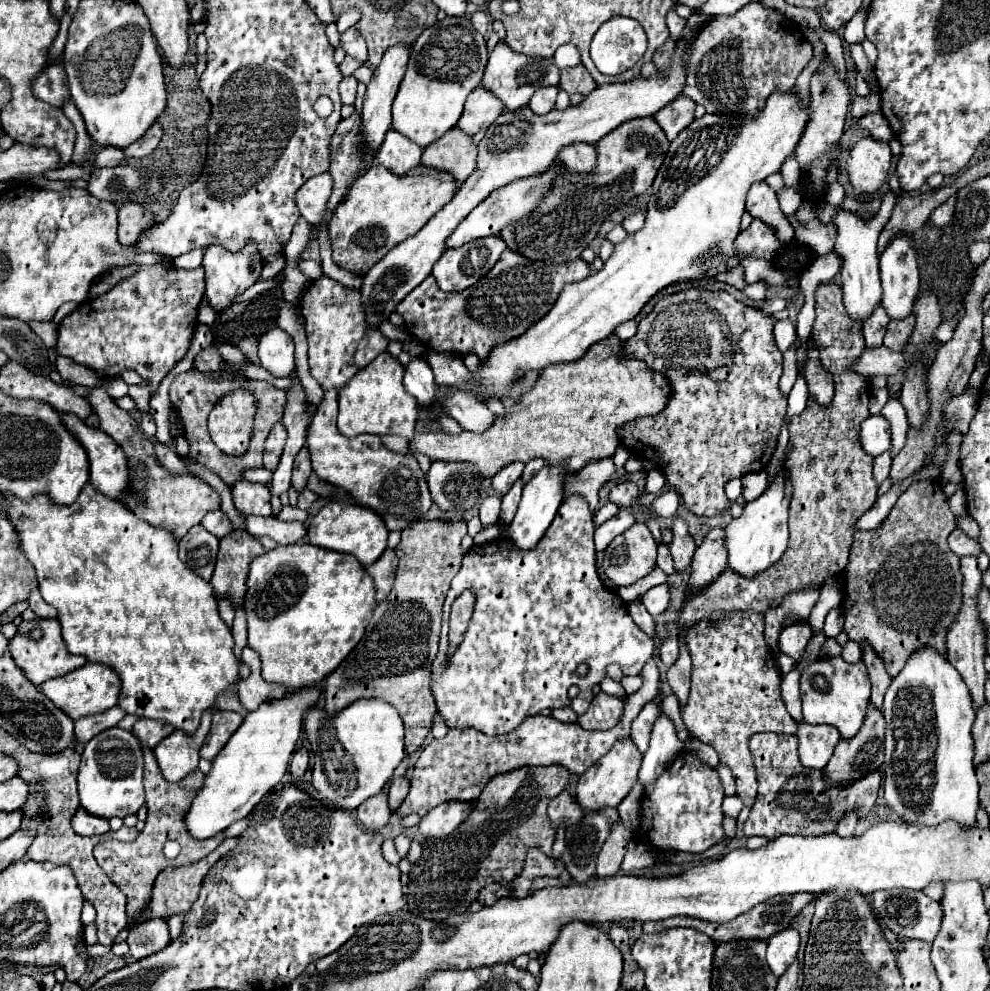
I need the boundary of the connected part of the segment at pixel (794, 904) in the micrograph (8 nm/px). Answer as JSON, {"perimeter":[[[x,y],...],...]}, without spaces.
{"perimeter":[[[796,893],[796,895],[784,895],[784,897],[774,897],[768,903],[760,903],[756,907],[752,907],[748,913],[736,917],[736,921],[728,921],[728,923],[720,923],[720,925],[712,925],[708,921],[700,921],[700,919],[692,919],[692,917],[672,917],[672,919],[664,919],[664,921],[646,921],[642,925],[644,933],[658,933],[670,927],[692,927],[698,929],[700,933],[706,933],[708,937],[712,937],[714,941],[732,941],[732,939],[770,939],[772,935],[776,935],[778,931],[784,931],[790,927],[792,919],[806,907],[812,905],[818,897],[812,893]]]}

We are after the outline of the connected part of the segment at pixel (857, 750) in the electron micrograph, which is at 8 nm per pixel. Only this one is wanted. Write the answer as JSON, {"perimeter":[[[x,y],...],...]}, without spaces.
{"perimeter":[[[868,703],[866,709],[866,719],[860,727],[860,731],[852,739],[842,739],[836,745],[836,751],[828,765],[824,767],[824,773],[828,775],[828,781],[832,785],[842,785],[844,781],[854,781],[856,777],[864,777],[864,773],[880,769],[884,761],[884,731],[886,731],[886,721],[880,709],[876,709],[872,703]]]}

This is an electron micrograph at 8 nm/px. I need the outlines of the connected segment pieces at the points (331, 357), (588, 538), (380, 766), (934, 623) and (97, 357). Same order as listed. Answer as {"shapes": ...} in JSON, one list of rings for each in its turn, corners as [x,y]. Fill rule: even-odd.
{"shapes":[[[[326,275],[306,287],[300,299],[300,313],[306,325],[310,373],[324,391],[340,391],[356,375],[356,371],[360,371],[388,347],[388,339],[380,333],[380,329],[368,325],[360,293]]],[[[568,497],[568,501],[560,505],[544,541],[540,541],[536,549],[524,553],[520,549],[512,549],[508,541],[498,539],[482,547],[474,545],[470,553],[464,555],[462,569],[454,577],[444,603],[440,649],[432,669],[432,691],[438,711],[444,715],[448,727],[474,727],[486,735],[504,735],[514,731],[526,717],[546,709],[572,707],[578,715],[582,715],[590,707],[592,687],[606,677],[608,663],[622,665],[624,675],[640,675],[642,667],[654,653],[654,641],[638,629],[618,593],[600,583],[592,533],[594,521],[588,503],[582,497]],[[464,591],[472,591],[476,595],[474,611],[462,643],[450,657],[450,603]],[[580,663],[588,665],[586,677],[576,675],[576,667]],[[570,685],[580,689],[574,701],[566,697]]],[[[356,701],[334,719],[326,717],[322,707],[314,707],[312,711],[308,711],[304,729],[314,751],[312,785],[318,791],[318,797],[334,809],[354,811],[362,801],[380,793],[406,755],[402,719],[396,709],[392,709],[392,705],[388,705],[386,701]],[[332,747],[342,749],[348,769],[334,771],[334,765],[338,763],[336,759],[330,759],[328,767],[326,753],[332,753]]],[[[920,479],[920,481],[914,481],[896,501],[896,505],[892,507],[890,515],[886,517],[886,523],[882,527],[876,527],[872,531],[858,531],[854,535],[854,543],[850,547],[850,561],[844,569],[844,601],[842,601],[842,613],[846,617],[846,623],[844,623],[844,631],[848,633],[848,637],[852,641],[858,641],[862,643],[862,639],[866,639],[874,649],[876,653],[884,659],[886,663],[886,671],[888,675],[896,677],[902,667],[906,665],[908,657],[912,657],[916,651],[920,651],[922,647],[932,647],[936,649],[942,657],[946,657],[946,635],[948,635],[948,625],[952,625],[952,621],[956,619],[956,615],[960,613],[960,603],[962,603],[962,573],[960,573],[960,559],[950,551],[946,539],[948,535],[952,533],[952,529],[956,527],[956,519],[948,507],[948,499],[944,495],[944,485],[940,481],[930,481],[930,479]]],[[[174,265],[140,267],[136,275],[120,281],[102,297],[86,299],[74,313],[62,319],[58,353],[74,359],[78,365],[92,367],[102,379],[116,377],[124,369],[134,369],[140,377],[150,379],[150,391],[154,393],[158,383],[190,347],[202,295],[202,267],[192,271]]]]}

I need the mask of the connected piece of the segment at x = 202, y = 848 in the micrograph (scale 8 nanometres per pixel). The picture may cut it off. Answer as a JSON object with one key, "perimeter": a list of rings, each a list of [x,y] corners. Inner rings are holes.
{"perimeter":[[[142,743],[142,749],[144,749],[144,791],[146,791],[146,807],[148,807],[146,827],[140,831],[138,839],[132,841],[132,843],[104,841],[102,845],[96,845],[96,849],[94,849],[94,857],[96,857],[98,865],[110,877],[110,881],[120,891],[124,891],[124,895],[126,895],[128,919],[136,919],[136,917],[140,917],[148,911],[152,887],[154,887],[154,881],[156,881],[156,877],[162,869],[166,869],[168,865],[188,865],[190,861],[196,863],[202,857],[206,857],[208,853],[212,853],[226,839],[226,831],[220,831],[214,837],[208,837],[208,839],[202,839],[202,841],[194,839],[188,833],[186,823],[184,823],[186,813],[188,813],[194,797],[204,787],[206,775],[202,771],[194,771],[186,779],[182,779],[180,783],[168,783],[168,781],[164,781],[152,751],[144,743]],[[166,841],[178,841],[180,843],[182,849],[180,849],[180,855],[176,859],[168,859],[164,855],[162,849],[164,849]]]}

